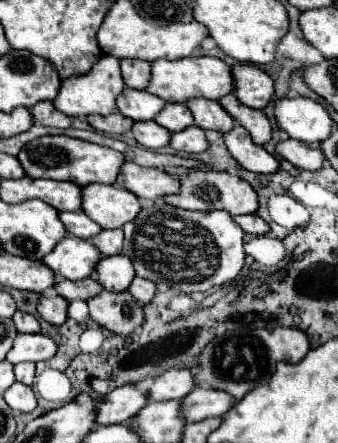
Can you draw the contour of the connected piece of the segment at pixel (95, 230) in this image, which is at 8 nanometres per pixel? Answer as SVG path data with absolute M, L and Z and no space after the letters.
M82 211L60 213L58 217L64 223L68 235L74 235L74 237L90 239L90 237L94 237L94 235L98 235L102 231L102 227L96 225L94 221L90 221L90 217L86 217L86 213L82 213Z

